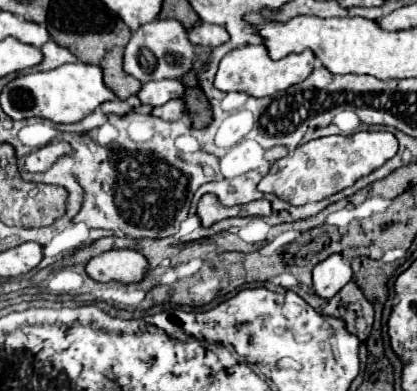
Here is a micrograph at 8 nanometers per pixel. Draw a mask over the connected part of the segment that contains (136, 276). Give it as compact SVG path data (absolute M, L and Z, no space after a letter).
M113 249L93 257L87 263L87 275L99 283L139 283L145 279L149 263L145 255L135 249Z

